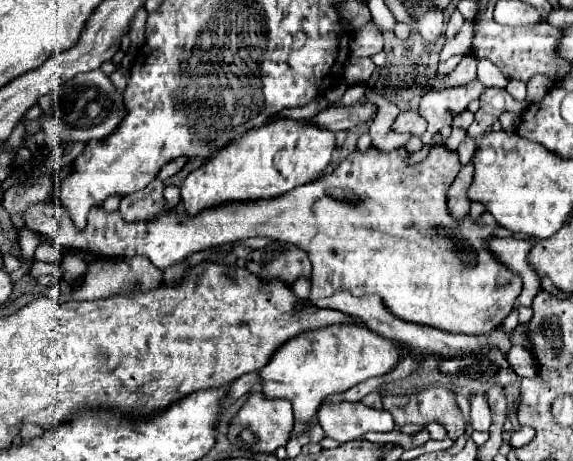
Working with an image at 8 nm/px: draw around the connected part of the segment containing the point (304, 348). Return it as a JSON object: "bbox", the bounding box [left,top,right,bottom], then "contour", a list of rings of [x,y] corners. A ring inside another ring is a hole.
{"bbox":[259,325,405,437],"contour":[[[329,325],[315,331],[305,331],[285,345],[271,357],[271,361],[259,371],[261,373],[261,387],[269,399],[289,399],[293,403],[295,415],[295,429],[293,437],[305,433],[307,423],[317,415],[323,399],[327,395],[343,393],[357,383],[379,377],[389,373],[403,357],[405,345],[393,343],[367,327],[359,325]]]}

